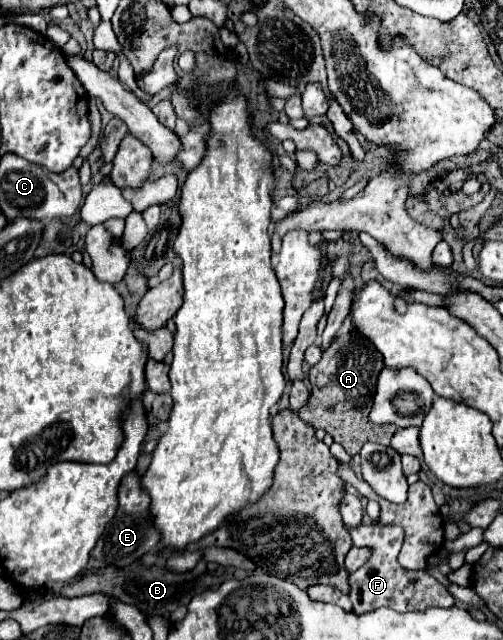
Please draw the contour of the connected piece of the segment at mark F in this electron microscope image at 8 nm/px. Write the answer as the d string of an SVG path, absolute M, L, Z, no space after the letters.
M357 524L357 526L347 526L347 532L355 546L373 548L371 560L349 576L349 584L351 584L349 598L353 602L355 614L365 614L381 606L387 606L395 612L411 612L411 610L423 612L433 606L435 608L455 606L455 598L447 592L447 588L439 580L429 576L427 570L405 570L399 566L397 554L403 544L403 532L399 532L399 528L377 526L377 524L371 524L371 526Z

